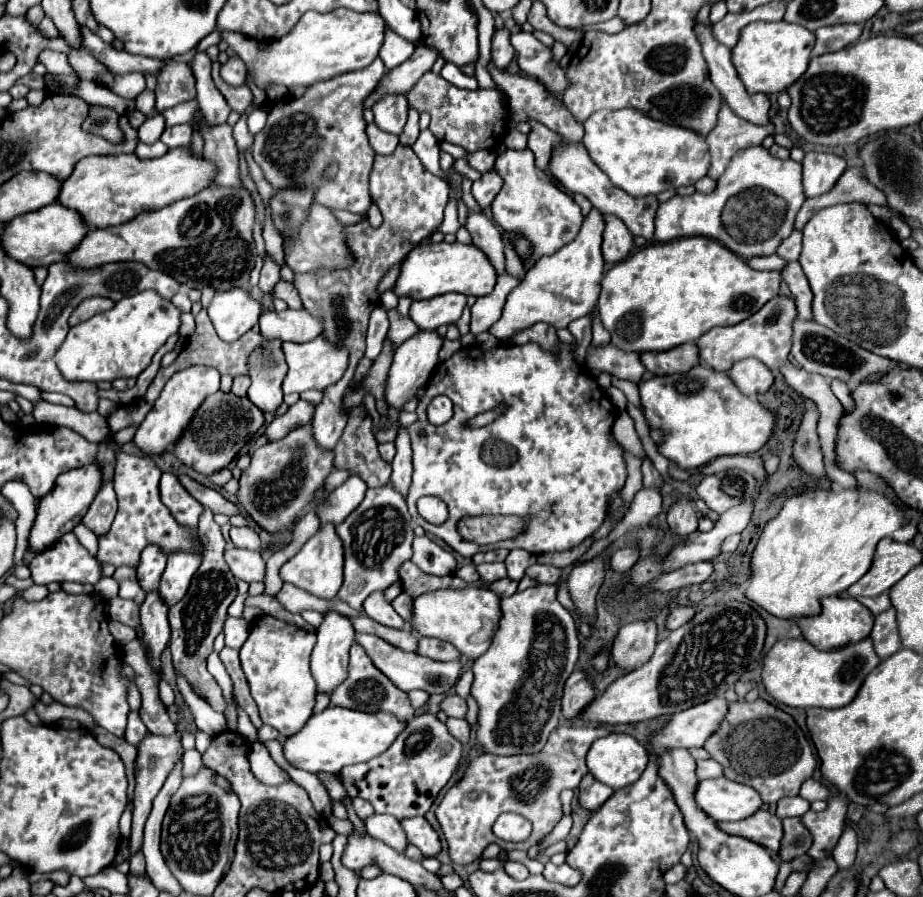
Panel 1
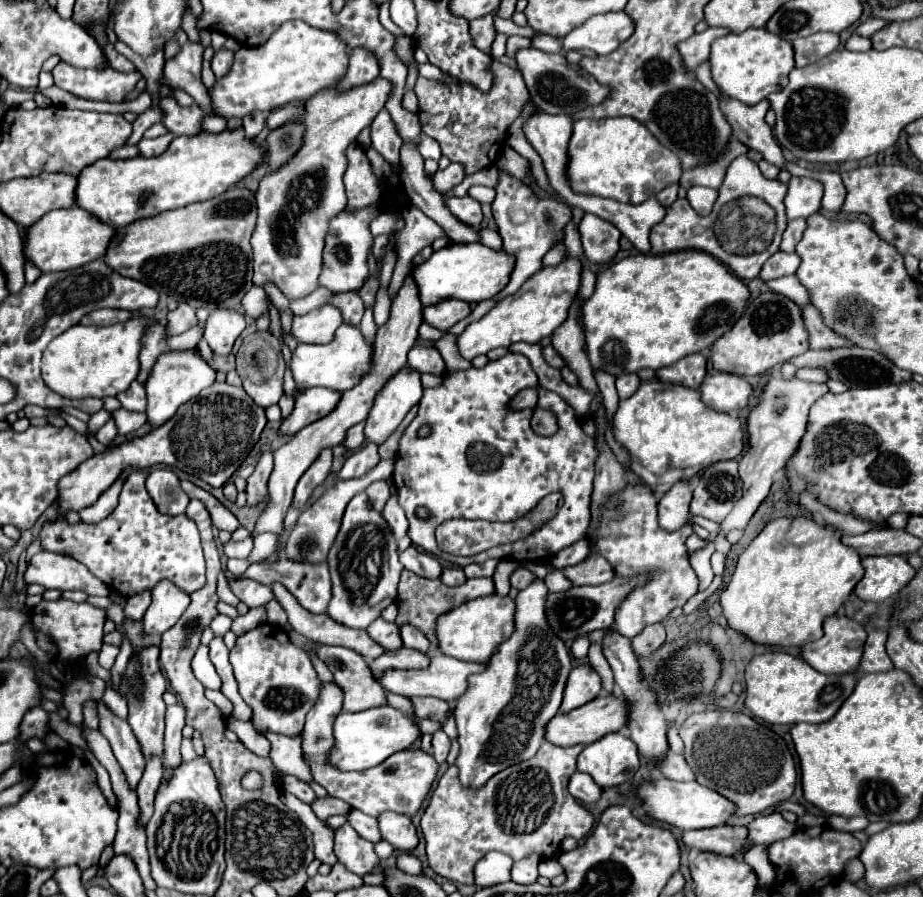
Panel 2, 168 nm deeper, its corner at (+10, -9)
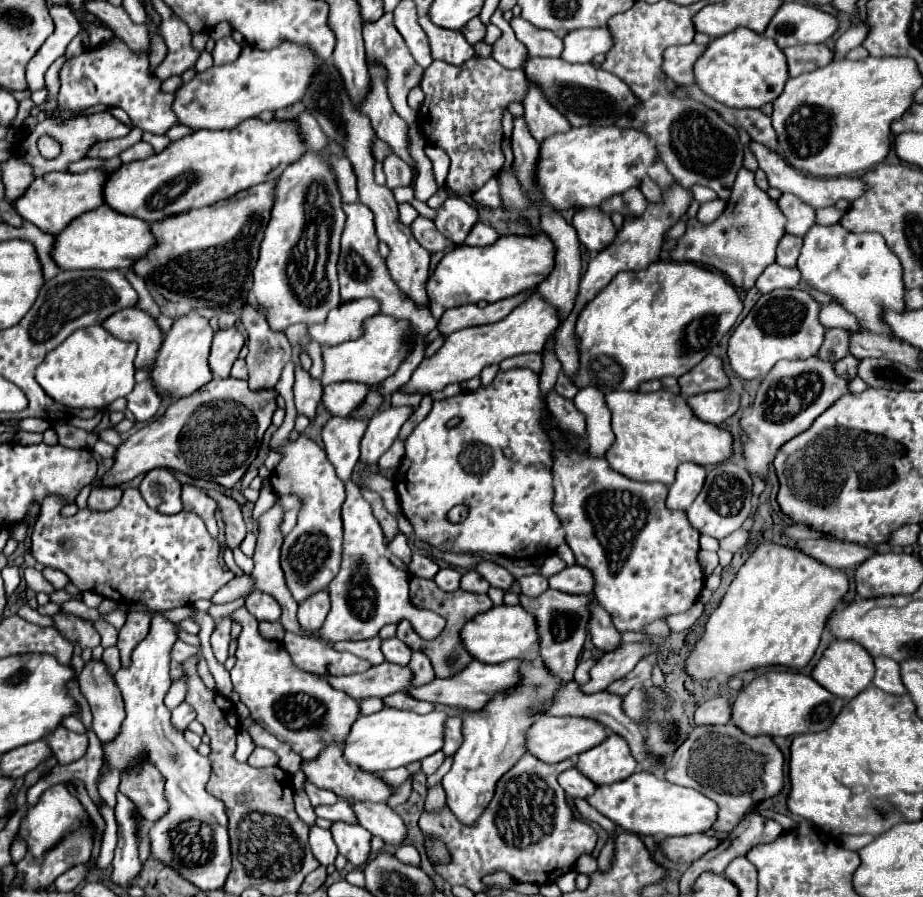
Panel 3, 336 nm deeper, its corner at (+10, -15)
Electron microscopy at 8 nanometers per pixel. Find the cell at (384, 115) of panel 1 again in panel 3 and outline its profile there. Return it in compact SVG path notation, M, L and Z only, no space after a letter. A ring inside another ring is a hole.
M395 154L387 156L387 160L383 162L383 168L387 174L387 188L389 190L399 188L399 186L411 186L413 172L411 172L409 164L403 162L399 156L395 156Z

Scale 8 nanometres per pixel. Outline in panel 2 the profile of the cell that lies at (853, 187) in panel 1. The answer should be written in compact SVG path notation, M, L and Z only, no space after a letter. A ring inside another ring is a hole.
M795 218L795 220L789 220L787 230L783 232L781 250L785 250L785 252L793 252L793 250L795 250L795 246L797 246L797 242L801 240L801 236L803 236L805 228L807 228L805 218Z

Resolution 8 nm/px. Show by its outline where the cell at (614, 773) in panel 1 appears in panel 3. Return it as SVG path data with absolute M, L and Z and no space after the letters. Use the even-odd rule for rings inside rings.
M607 732L607 740L579 754L577 768L601 786L629 778L635 772L637 762L631 756L627 742L619 734Z

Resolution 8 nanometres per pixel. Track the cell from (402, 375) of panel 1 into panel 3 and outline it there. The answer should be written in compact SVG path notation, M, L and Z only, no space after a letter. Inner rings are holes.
M385 408L383 412L377 412L369 420L367 432L361 440L361 462L367 466L377 466L379 458L391 448L401 426L411 414L411 408Z

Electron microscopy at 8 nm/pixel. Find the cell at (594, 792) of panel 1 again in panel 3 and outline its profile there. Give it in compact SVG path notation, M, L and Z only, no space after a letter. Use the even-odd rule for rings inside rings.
M571 766L559 774L559 784L571 798L587 798L597 788L597 784L593 784L589 778L585 778L575 766Z

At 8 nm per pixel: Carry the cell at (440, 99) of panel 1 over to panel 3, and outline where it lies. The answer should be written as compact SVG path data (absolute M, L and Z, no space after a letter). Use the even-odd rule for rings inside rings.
M473 56L461 66L453 66L435 60L421 80L425 100L421 104L417 124L425 134L425 140L439 146L451 158L447 188L461 198L477 192L497 170L501 170L505 156L501 152L503 128L501 114L509 102L521 102L527 92L523 70L507 70L493 58Z

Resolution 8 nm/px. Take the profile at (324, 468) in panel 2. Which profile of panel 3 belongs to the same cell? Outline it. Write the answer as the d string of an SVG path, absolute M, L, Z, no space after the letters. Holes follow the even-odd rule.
M281 496L279 498L281 502L281 508L283 508L283 522L281 522L281 532L283 532L283 536L287 534L287 532L291 532L291 528L295 526L295 522L297 522L297 514L299 514L299 508L301 508L301 504L297 502L297 498L295 496Z

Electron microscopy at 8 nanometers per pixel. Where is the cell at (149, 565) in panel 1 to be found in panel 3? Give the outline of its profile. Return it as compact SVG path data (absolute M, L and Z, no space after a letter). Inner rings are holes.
M129 612L125 626L119 630L119 650L121 650L121 668L127 668L131 664L131 652L133 648L145 640L151 628L151 616L145 612Z

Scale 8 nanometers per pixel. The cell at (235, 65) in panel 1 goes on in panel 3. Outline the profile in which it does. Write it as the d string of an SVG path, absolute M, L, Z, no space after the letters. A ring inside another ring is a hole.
M225 36L215 42L213 60L215 64L227 64L227 62L233 62L239 56L239 52L241 52L241 46L231 36Z

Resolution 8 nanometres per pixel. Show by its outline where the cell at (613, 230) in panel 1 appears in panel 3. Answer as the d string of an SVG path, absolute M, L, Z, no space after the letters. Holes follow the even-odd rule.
M597 206L577 210L571 226L577 230L579 242L585 244L587 250L593 250L593 252L607 248L617 236L617 230L611 218Z

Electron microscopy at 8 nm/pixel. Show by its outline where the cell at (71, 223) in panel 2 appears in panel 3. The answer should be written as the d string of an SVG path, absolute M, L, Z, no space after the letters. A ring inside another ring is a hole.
M99 206L97 210L85 212L75 218L63 232L55 236L53 260L63 270L85 270L85 268L99 268L99 270L127 270L133 268L135 260L143 258L151 248L155 248L157 238L151 232L151 224L115 212L111 206Z

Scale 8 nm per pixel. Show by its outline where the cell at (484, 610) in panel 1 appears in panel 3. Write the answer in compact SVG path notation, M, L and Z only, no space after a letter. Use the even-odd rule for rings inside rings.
M493 606L489 612L475 616L465 624L461 638L465 640L465 648L473 652L473 658L489 664L501 664L511 658L519 660L533 660L539 656L539 632L535 618L521 606Z

